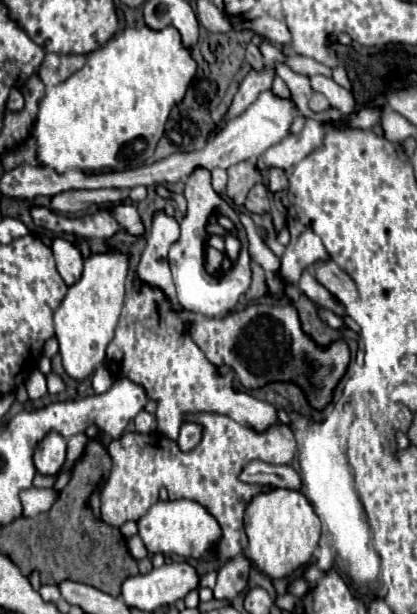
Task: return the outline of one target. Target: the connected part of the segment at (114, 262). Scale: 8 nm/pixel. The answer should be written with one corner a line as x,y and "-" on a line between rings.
115,248
107,252
93,252
85,258
83,276
75,282
61,306
55,310
55,336
59,340
59,354
65,372
75,378
87,378
97,364
105,360
105,348
113,340
113,332
125,300
125,280
129,272
129,254

